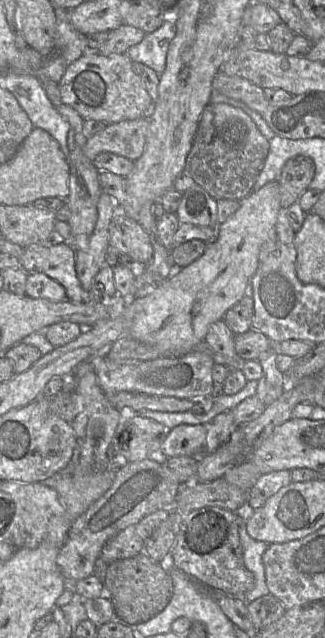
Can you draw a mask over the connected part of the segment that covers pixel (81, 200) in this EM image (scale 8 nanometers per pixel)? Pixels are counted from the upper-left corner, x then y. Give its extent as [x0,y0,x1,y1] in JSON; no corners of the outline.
[41,81,103,241]

